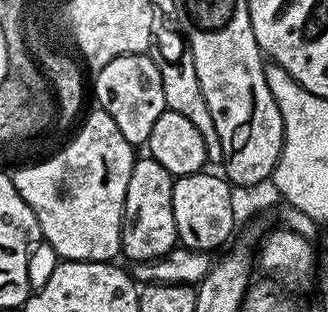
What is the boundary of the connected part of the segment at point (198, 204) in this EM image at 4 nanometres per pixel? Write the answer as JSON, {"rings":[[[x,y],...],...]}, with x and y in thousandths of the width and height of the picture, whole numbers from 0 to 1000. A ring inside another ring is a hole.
{"rings":[[[613,548],[591,561],[543,567],[524,587],[524,660],[546,782],[567,798],[649,804],[695,772],[723,731],[704,663],[710,596],[680,564]]]}

